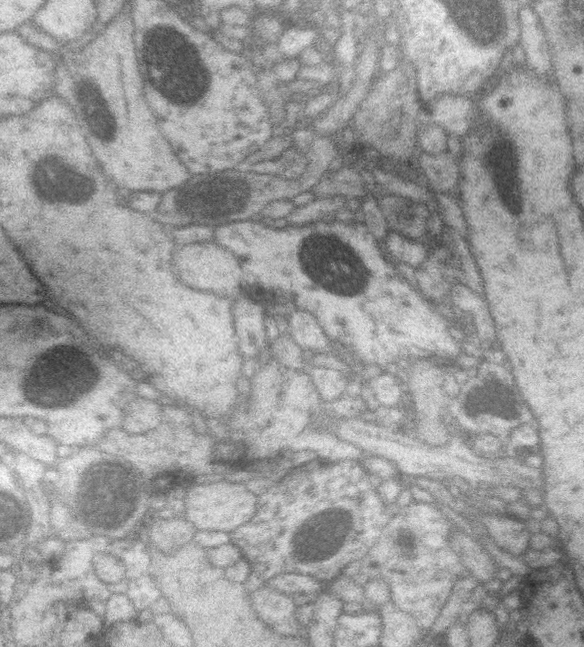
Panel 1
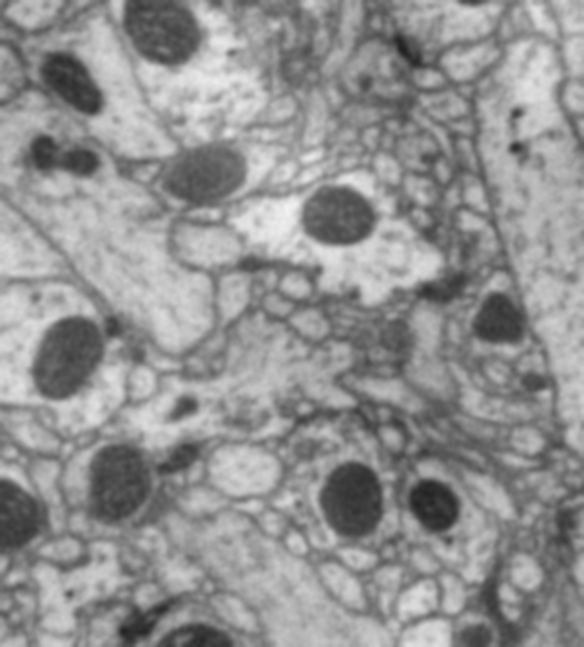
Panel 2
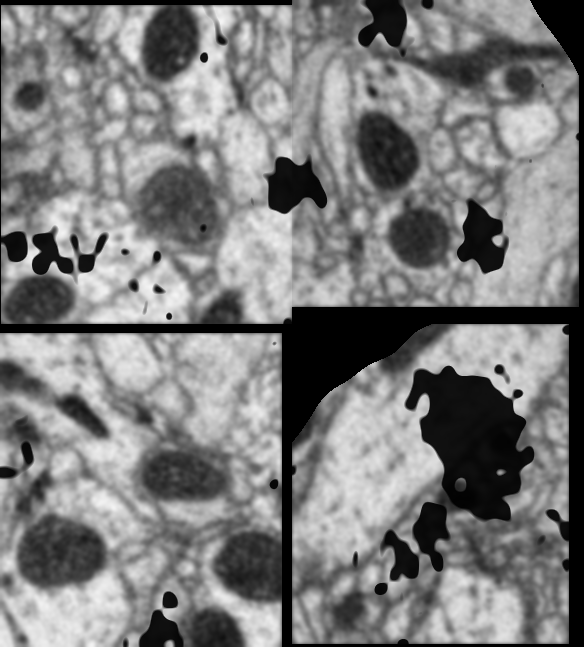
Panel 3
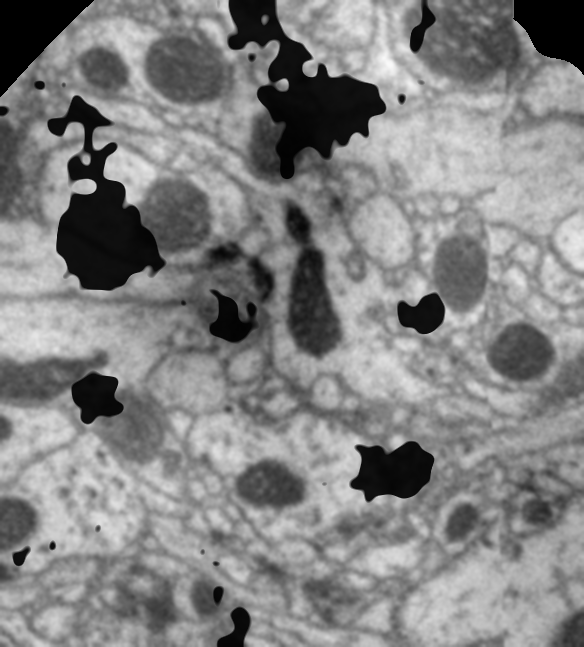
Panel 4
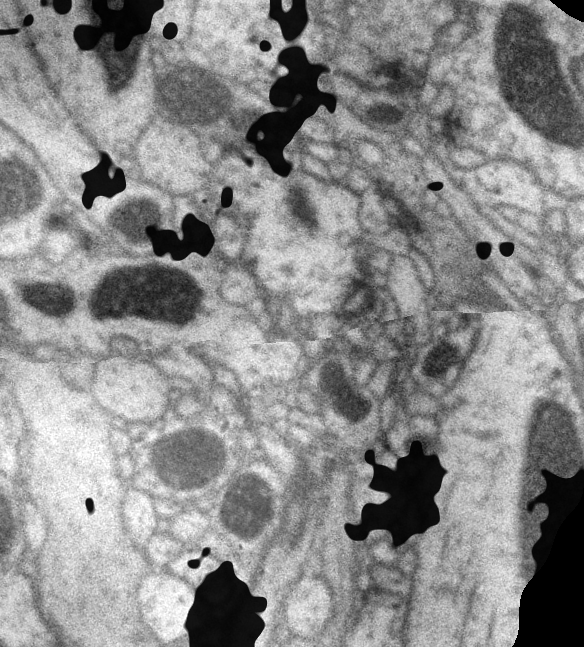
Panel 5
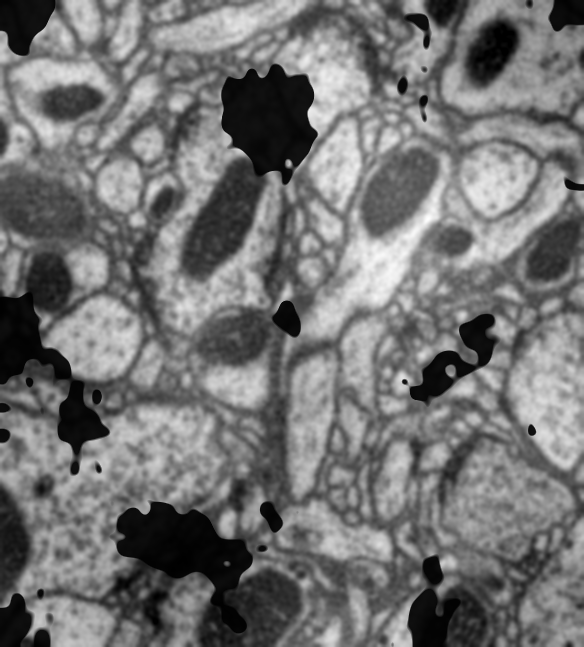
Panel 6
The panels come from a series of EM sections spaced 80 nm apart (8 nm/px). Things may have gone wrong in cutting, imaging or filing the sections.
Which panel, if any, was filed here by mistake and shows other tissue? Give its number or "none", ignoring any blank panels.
6

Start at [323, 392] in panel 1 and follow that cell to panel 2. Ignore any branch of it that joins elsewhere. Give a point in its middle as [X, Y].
[313, 323]

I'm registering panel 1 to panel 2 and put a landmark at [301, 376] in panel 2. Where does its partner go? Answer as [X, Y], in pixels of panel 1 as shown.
[315, 423]

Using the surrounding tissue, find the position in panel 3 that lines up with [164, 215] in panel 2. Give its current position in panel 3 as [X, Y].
[240, 217]

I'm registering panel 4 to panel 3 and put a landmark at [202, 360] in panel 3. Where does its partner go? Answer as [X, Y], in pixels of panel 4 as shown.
[413, 163]

